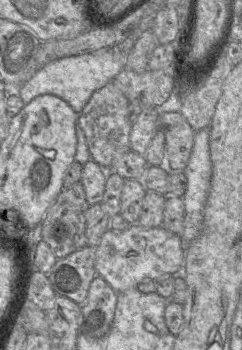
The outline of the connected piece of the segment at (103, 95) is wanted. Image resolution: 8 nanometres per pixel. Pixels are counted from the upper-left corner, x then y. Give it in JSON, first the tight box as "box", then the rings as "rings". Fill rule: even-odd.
{"box":[78,83,132,171],"rings":[[[107,83],[95,91],[78,117],[78,124],[85,134],[88,149],[93,159],[106,171],[111,169],[115,158],[130,151],[130,132],[132,125],[128,119],[129,100],[113,83]]]}

